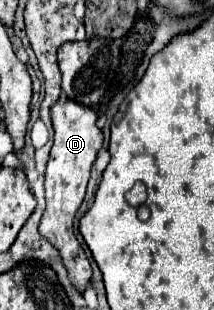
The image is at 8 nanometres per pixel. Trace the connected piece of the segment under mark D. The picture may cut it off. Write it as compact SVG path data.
M61 98L51 106L51 120L53 120L53 148L51 156L45 168L45 200L47 210L43 214L43 220L39 224L39 232L51 240L61 252L63 264L69 270L71 282L77 286L77 290L85 290L89 278L91 278L91 264L85 256L85 250L81 242L75 236L73 220L77 214L77 208L81 206L85 198L85 188L89 180L91 166L97 158L99 148L103 146L103 132L97 128L97 112L91 106L79 104L71 98Z

